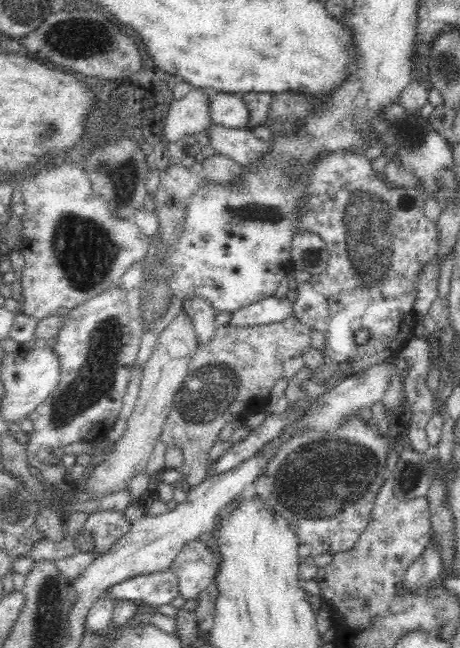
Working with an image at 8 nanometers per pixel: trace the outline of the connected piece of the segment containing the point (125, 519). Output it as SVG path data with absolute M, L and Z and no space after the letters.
M98 509L89 514L81 530L82 534L92 536L94 558L106 552L121 536L130 530L133 516L131 513Z

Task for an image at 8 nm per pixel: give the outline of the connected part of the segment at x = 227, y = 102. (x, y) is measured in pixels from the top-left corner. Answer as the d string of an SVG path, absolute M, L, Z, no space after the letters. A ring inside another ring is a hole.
M212 90L209 115L212 123L225 128L248 128L249 110L239 93Z

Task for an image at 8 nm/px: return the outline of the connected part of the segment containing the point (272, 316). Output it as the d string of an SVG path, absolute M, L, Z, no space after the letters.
M291 295L285 299L272 296L243 306L231 314L228 325L244 327L280 322L293 312L292 299Z

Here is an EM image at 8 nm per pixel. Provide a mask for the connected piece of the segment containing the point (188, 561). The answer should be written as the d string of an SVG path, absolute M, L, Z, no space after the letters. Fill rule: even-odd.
M193 541L182 546L178 556L170 565L179 584L179 594L185 600L195 599L209 584L215 580L216 558L207 551L204 544Z

